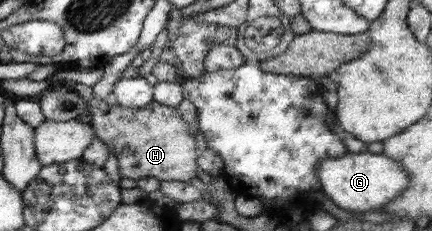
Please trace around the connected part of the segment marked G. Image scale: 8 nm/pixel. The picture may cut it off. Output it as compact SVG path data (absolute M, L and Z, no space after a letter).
M368 150L344 154L339 158L326 158L318 166L317 173L322 183L321 192L340 208L355 212L381 210L382 206L401 197L410 184L409 171L401 162Z

